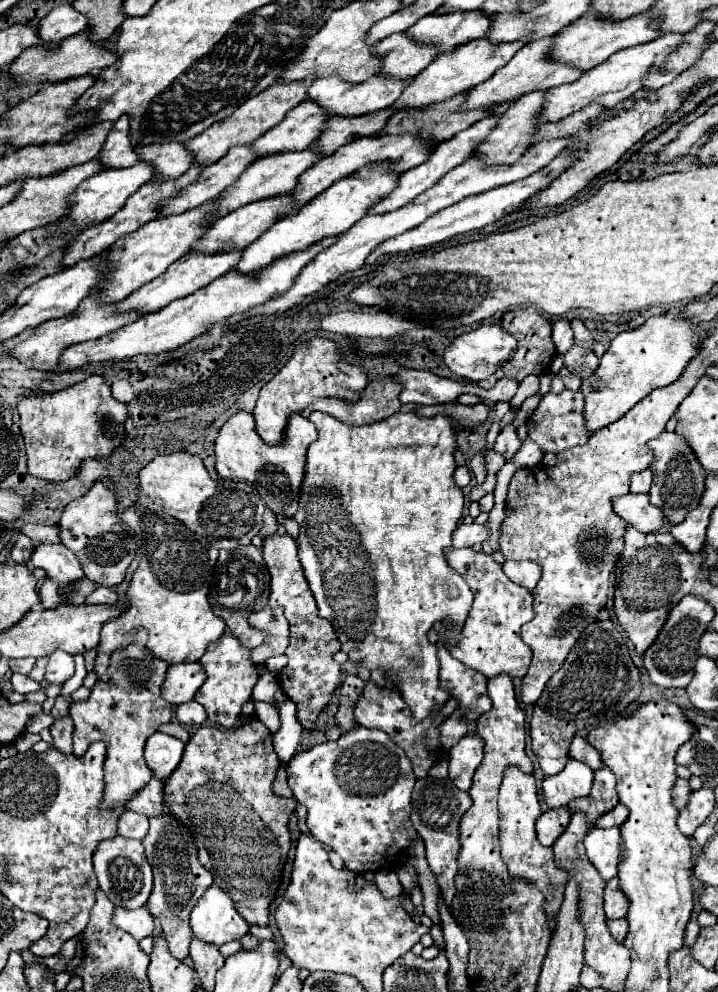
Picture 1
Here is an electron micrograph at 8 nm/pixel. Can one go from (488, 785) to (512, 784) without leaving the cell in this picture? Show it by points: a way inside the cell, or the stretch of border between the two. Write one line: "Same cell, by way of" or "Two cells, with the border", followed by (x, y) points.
Two cells, with the border (506, 864), (501, 855), (499, 841), (498, 792), (502, 783), (503, 773), (509, 765), (514, 765), (526, 774), (533, 774)

